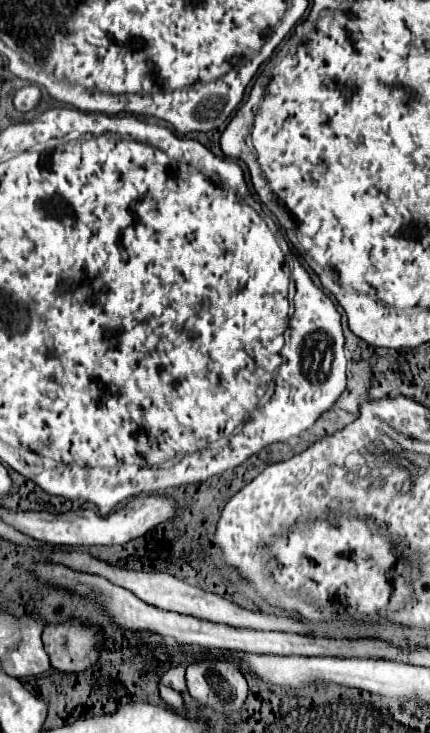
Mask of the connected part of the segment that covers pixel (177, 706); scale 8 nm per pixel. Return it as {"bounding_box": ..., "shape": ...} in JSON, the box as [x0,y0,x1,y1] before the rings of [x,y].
{"bounding_box":[159,685,183,711],"shape":[[[159,685],[159,691],[161,691],[161,699],[175,711],[183,711],[183,699],[181,699],[181,693],[179,691],[173,691],[171,687],[165,687],[165,685]]]}

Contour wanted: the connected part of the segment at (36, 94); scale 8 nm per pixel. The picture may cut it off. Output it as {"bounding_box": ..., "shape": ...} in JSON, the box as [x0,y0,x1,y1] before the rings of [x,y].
{"bounding_box":[13,85,41,113],"shape":[[[27,85],[27,87],[19,89],[19,91],[15,93],[13,103],[15,103],[15,109],[21,111],[21,113],[33,111],[33,109],[39,107],[39,103],[41,103],[41,91],[39,91],[39,87]]]}

